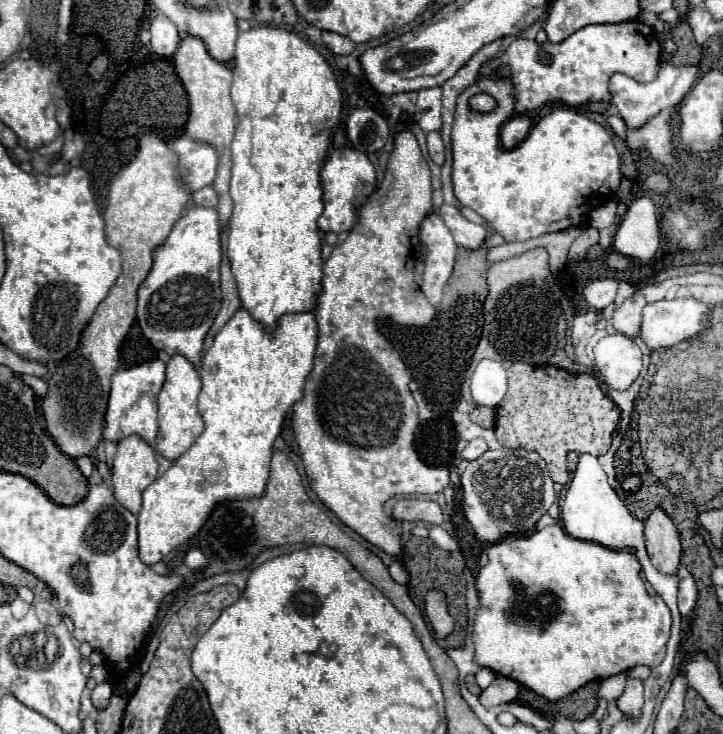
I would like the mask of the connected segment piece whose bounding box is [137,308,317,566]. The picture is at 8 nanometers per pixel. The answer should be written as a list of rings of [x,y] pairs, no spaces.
[[[239,308],[235,316],[217,332],[211,348],[207,348],[203,354],[199,370],[203,380],[203,388],[199,394],[199,412],[205,420],[205,430],[193,442],[193,446],[143,492],[143,506],[137,516],[139,558],[143,564],[151,566],[155,562],[161,562],[173,548],[195,536],[195,532],[199,532],[217,502],[233,498],[255,498],[263,494],[269,478],[273,442],[281,432],[287,410],[303,396],[305,380],[313,368],[315,346],[317,322],[313,312],[283,314],[277,320],[277,326],[269,328],[263,322],[255,320],[245,308]]]

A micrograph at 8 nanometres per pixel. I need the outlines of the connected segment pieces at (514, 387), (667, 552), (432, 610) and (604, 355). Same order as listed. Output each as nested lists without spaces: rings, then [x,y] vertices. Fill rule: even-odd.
[[[515,362],[509,368],[509,390],[495,408],[495,436],[507,448],[535,450],[547,462],[553,482],[569,482],[567,454],[587,452],[593,456],[607,454],[611,436],[619,424],[615,402],[603,394],[591,374],[571,374],[557,366],[531,366]]]
[[[655,508],[645,520],[645,546],[651,558],[651,564],[665,574],[675,574],[681,558],[681,542],[673,520],[661,510]]]
[[[429,590],[427,592],[425,612],[427,612],[427,618],[429,618],[437,638],[447,638],[453,632],[455,622],[451,618],[449,610],[447,610],[447,600],[445,600],[443,592],[439,592],[439,590]]]
[[[611,334],[597,342],[595,362],[609,386],[627,390],[641,372],[641,350],[625,334]]]

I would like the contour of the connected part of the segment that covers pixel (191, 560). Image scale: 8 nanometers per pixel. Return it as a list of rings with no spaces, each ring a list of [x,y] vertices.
[[[191,548],[191,550],[187,552],[187,556],[185,556],[185,564],[187,564],[189,568],[205,568],[205,566],[207,566],[207,558],[205,558],[205,554],[201,552],[201,548]]]

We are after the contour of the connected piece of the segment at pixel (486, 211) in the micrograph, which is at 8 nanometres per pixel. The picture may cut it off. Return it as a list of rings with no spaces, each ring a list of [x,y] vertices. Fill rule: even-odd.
[[[503,64],[493,74],[495,78],[477,78],[457,98],[451,132],[453,190],[457,200],[483,216],[489,228],[501,234],[505,242],[525,242],[571,226],[585,228],[587,212],[599,206],[597,196],[601,196],[603,184],[609,180],[609,198],[615,196],[621,184],[621,160],[611,136],[585,114],[561,108],[541,118],[517,148],[503,148],[499,128],[513,116],[517,100],[509,66]],[[477,92],[491,94],[499,104],[497,110],[489,114],[471,112],[467,100]]]

